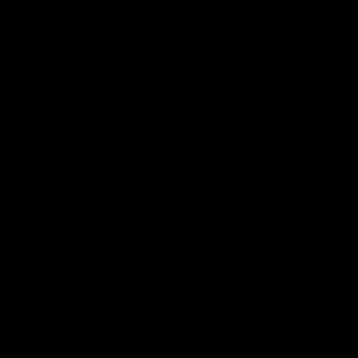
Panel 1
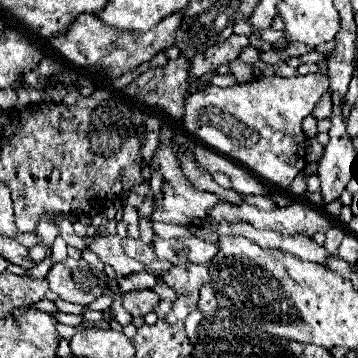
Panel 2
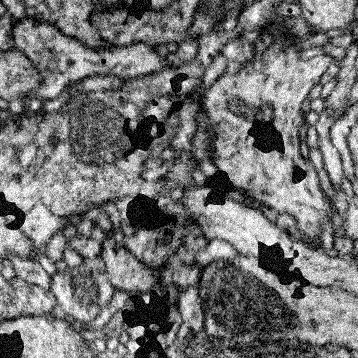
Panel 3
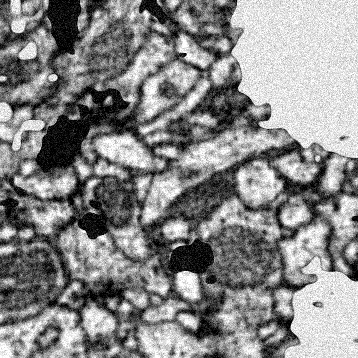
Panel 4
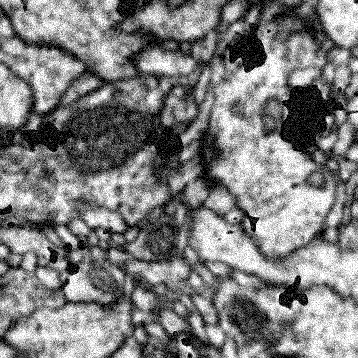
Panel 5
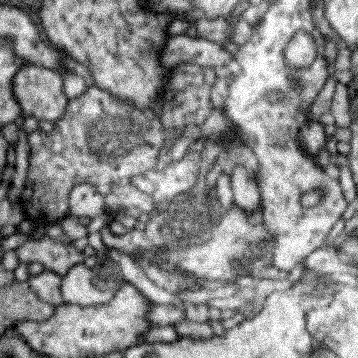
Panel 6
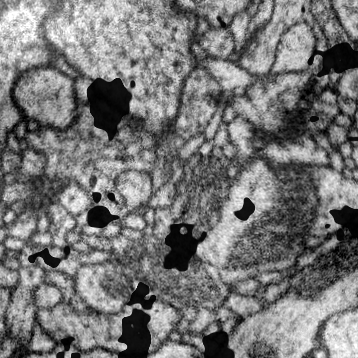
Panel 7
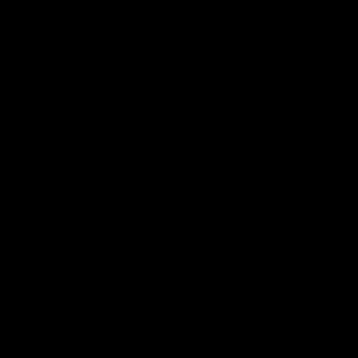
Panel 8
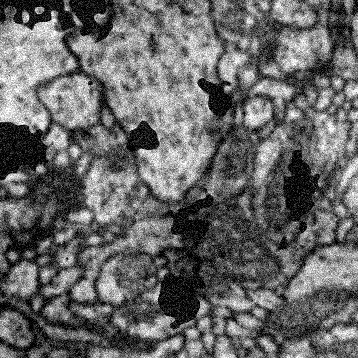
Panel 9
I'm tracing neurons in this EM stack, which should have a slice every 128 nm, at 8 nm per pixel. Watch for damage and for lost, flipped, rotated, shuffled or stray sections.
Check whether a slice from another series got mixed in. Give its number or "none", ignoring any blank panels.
4

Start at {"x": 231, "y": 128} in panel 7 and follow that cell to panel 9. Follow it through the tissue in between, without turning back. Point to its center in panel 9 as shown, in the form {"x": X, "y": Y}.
{"x": 258, "y": 113}

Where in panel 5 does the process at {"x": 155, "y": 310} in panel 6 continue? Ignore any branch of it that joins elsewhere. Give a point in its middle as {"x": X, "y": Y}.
{"x": 139, "y": 316}

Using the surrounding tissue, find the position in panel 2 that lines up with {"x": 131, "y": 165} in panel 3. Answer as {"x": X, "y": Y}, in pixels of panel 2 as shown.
{"x": 144, "y": 156}

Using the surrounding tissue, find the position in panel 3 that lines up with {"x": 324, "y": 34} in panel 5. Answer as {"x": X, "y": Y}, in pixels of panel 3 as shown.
{"x": 316, "y": 27}

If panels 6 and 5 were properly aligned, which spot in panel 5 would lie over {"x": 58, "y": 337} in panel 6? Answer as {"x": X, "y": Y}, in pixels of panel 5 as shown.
{"x": 74, "y": 326}

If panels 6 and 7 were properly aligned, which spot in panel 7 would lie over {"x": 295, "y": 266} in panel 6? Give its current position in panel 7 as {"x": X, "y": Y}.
{"x": 301, "y": 272}

